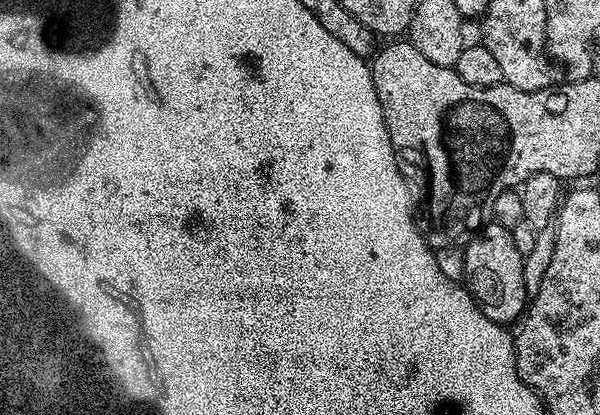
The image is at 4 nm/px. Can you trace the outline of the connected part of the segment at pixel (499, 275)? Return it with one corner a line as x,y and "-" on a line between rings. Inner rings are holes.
491,220
466,243
463,250
465,272
463,273
467,291
473,296
477,308
489,316
489,320
500,324
518,323
529,304
525,288
524,255
517,252
510,230
499,222

